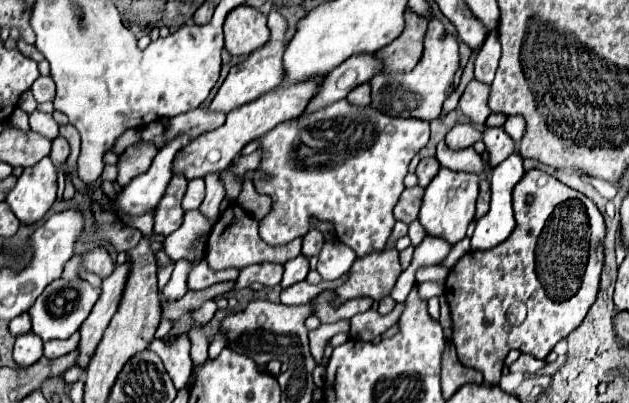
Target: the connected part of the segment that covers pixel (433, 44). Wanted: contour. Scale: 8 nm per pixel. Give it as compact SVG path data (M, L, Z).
M433 18L427 26L423 40L423 56L411 72L379 74L371 80L375 110L397 118L419 118L425 122L435 120L441 114L441 104L453 92L453 78L459 70L459 42L445 30L441 20Z

